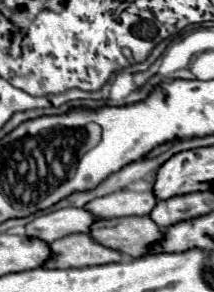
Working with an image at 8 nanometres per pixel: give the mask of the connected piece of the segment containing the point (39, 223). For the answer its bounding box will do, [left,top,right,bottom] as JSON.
[25,207,99,243]

